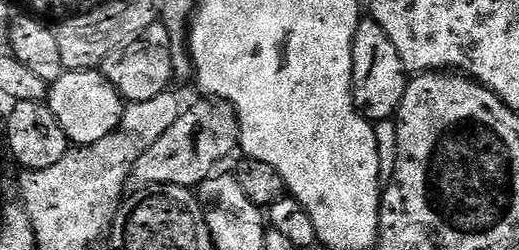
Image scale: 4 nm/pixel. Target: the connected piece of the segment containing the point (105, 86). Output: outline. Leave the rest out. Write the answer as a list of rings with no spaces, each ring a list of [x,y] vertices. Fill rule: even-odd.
[[[100,69],[91,71],[66,71],[59,77],[59,81],[51,84],[47,96],[51,113],[55,113],[55,121],[67,133],[70,144],[82,147],[95,145],[95,141],[103,141],[103,137],[112,135],[122,126],[126,102],[107,81],[107,77]]]

